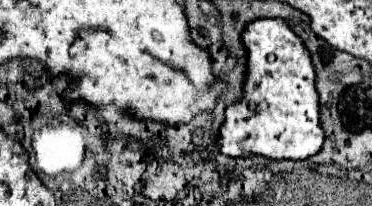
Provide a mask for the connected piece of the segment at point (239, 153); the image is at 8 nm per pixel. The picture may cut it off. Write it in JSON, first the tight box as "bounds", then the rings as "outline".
{"bounds":[217,18,325,160],"outline":[[[275,18],[249,22],[241,34],[241,42],[247,50],[243,96],[241,102],[225,108],[225,120],[217,134],[219,152],[231,158],[263,156],[271,160],[305,160],[317,154],[323,146],[325,132],[319,124],[319,96],[315,92],[315,70],[311,68],[311,58],[307,56],[307,48],[303,48],[303,42],[299,42],[295,32],[291,32],[291,28],[283,20]]]}

